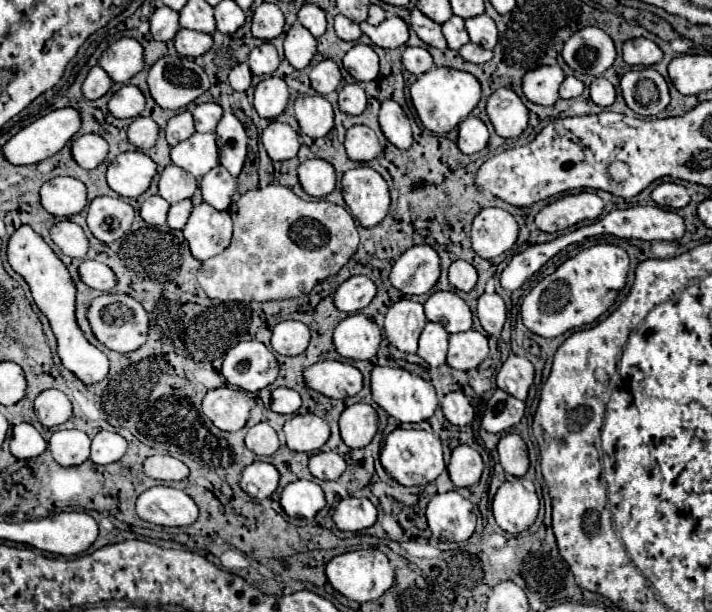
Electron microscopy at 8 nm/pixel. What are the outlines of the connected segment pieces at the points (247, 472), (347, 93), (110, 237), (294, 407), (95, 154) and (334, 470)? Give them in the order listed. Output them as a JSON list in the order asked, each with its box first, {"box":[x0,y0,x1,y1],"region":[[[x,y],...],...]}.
[{"box":[239,462,279,498],"region":[[[253,462],[247,466],[239,480],[243,492],[247,492],[251,498],[267,498],[277,490],[279,484],[279,472],[273,464],[267,462]]]},{"box":[337,84,367,114],"region":[[[343,84],[337,92],[339,92],[339,108],[345,114],[361,114],[365,110],[367,96],[359,84]]]},{"box":[87,196,135,242],"region":[[[99,196],[89,204],[87,226],[97,240],[115,242],[129,230],[133,216],[135,212],[131,204],[123,202],[121,198]]]},{"box":[271,388,301,414],"region":[[[277,388],[271,394],[271,410],[277,414],[295,414],[301,408],[301,396],[291,388]]]},{"box":[71,134,109,168],"region":[[[83,134],[73,140],[71,154],[81,168],[97,168],[109,152],[107,142],[97,134]]]},{"box":[309,452,345,480],"region":[[[317,452],[309,460],[309,470],[319,480],[337,480],[345,468],[345,460],[335,452]]]}]

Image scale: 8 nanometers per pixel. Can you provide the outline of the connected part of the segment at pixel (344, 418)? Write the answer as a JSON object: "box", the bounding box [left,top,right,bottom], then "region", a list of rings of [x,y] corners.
{"box":[339,402,379,448],"region":[[[359,402],[343,410],[339,418],[339,428],[341,428],[341,438],[349,448],[363,448],[377,434],[379,418],[371,404]]]}

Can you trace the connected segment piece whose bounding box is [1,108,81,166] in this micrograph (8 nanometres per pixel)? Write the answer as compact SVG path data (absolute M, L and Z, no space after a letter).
M61 108L61 110L53 110L41 118L37 118L35 122L31 122L27 128L19 130L11 140L7 140L7 144L1 148L3 156L7 162L11 164L37 164L49 156L53 156L55 152L59 152L71 138L73 134L81 128L79 122L79 112L75 108Z

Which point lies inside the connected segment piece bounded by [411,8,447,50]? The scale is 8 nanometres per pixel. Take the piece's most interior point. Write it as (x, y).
(430, 32)

